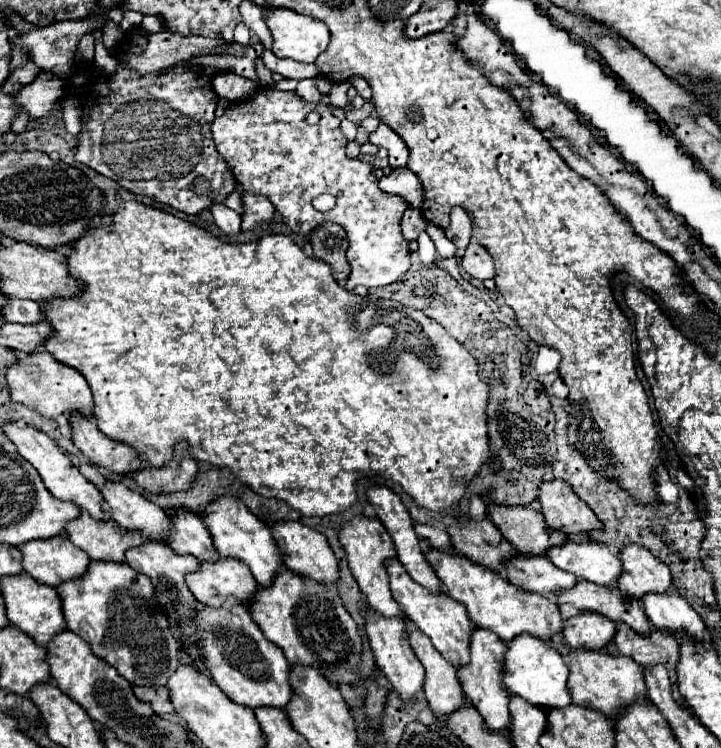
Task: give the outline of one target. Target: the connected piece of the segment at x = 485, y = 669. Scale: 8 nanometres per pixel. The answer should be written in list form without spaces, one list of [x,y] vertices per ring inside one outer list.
[[[475,628],[471,636],[471,662],[469,666],[459,670],[459,682],[467,696],[467,700],[479,710],[485,724],[491,730],[511,730],[511,714],[509,714],[509,690],[503,682],[503,658],[507,652],[507,644],[495,638],[495,634],[487,630]]]

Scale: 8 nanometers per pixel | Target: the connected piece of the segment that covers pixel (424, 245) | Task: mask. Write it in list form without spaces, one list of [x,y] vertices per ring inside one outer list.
[[[427,232],[419,234],[417,242],[419,242],[419,250],[417,250],[417,254],[419,254],[421,262],[423,262],[425,266],[431,266],[431,264],[435,264],[437,250],[435,250],[435,244],[433,244],[433,240],[427,236]]]

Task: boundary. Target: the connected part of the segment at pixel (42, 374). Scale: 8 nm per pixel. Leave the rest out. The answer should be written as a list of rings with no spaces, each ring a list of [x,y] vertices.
[[[45,350],[29,354],[27,358],[23,356],[17,364],[9,366],[7,382],[9,382],[11,400],[37,410],[45,418],[53,420],[61,414],[83,414],[87,418],[93,416],[93,398],[85,378],[75,368],[57,362]]]

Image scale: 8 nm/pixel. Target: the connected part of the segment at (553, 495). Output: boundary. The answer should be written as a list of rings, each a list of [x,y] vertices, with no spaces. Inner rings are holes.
[[[563,480],[543,482],[539,486],[539,504],[549,528],[563,534],[587,534],[603,528],[593,510],[577,498],[571,486]]]

